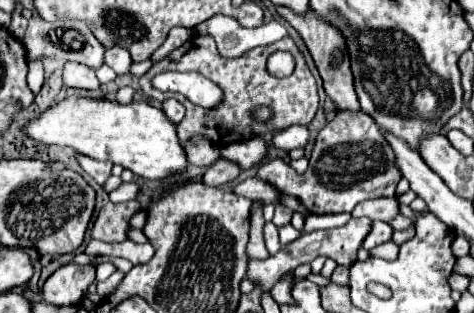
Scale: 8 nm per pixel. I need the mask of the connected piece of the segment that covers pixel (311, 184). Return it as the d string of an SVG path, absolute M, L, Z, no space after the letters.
M339 112L315 140L315 148L305 174L295 172L283 160L263 160L257 176L273 184L279 192L297 198L311 214L351 212L357 202L381 196L395 196L395 186L401 180L393 164L393 150L383 138L379 126L365 112Z

